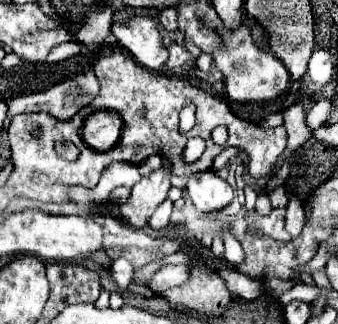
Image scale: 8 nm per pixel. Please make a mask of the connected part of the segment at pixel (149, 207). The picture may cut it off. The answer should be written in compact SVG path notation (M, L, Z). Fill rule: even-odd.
M164 158L162 168L144 176L132 188L130 200L120 206L120 216L126 218L132 226L142 228L150 220L156 206L168 198L168 192L172 188L170 178L172 178L172 162Z

